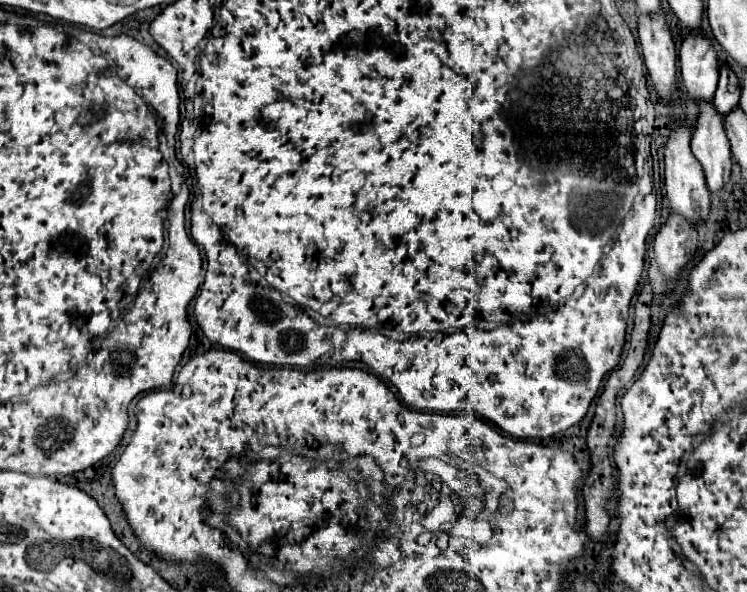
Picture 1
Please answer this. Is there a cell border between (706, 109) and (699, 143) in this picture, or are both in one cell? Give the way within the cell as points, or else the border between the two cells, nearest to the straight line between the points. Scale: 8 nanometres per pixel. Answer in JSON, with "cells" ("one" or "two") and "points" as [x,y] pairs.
{"cells":"one","points":[[705,126]]}

